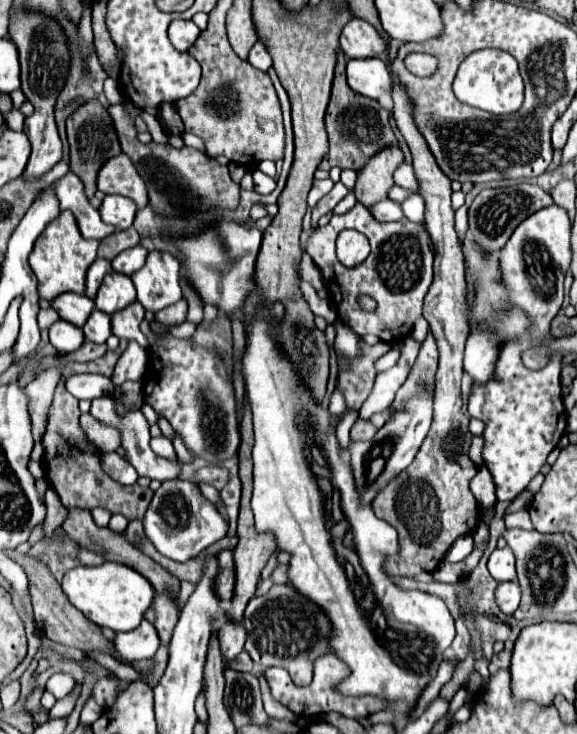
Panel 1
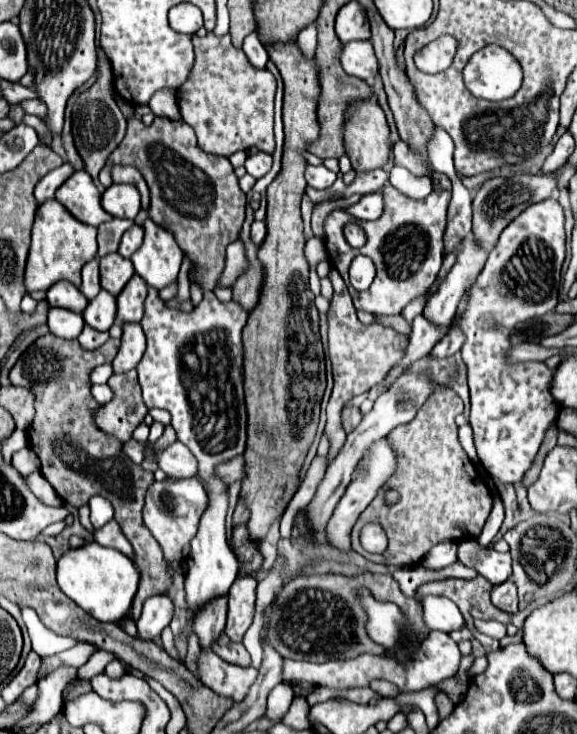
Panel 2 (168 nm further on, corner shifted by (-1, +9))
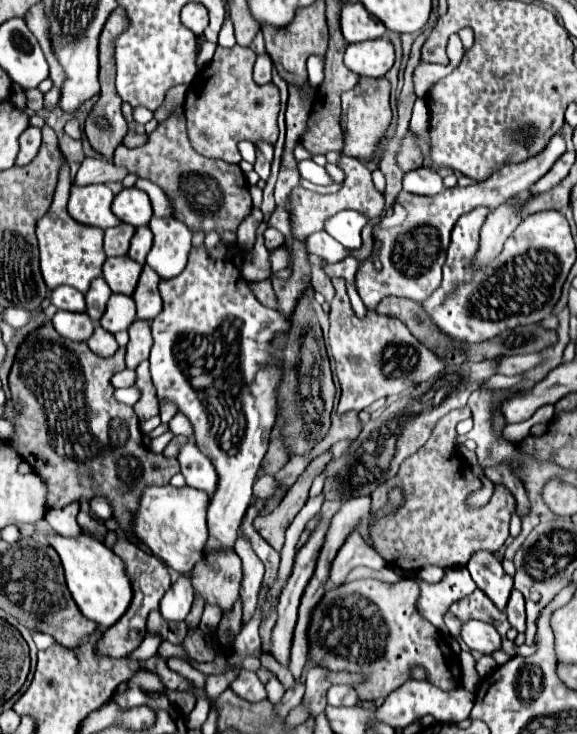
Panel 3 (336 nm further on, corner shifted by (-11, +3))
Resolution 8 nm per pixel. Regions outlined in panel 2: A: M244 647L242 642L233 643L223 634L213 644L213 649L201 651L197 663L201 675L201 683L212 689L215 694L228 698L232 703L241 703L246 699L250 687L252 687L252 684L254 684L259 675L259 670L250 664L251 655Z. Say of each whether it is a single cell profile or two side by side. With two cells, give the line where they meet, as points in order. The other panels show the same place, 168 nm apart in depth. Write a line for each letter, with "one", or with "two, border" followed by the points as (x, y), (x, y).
A: two, border (213, 649), (225, 661), (243, 666), (251, 665)

